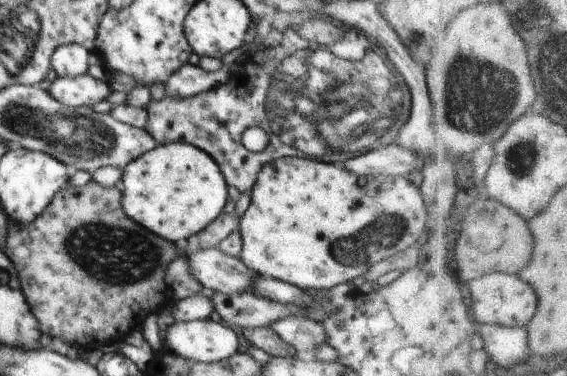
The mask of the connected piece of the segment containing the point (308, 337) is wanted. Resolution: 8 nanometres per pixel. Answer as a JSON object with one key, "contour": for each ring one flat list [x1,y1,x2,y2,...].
{"contour":[[286,316,273,321,268,328,298,352,315,351,327,339,322,322,315,322,310,318]]}

